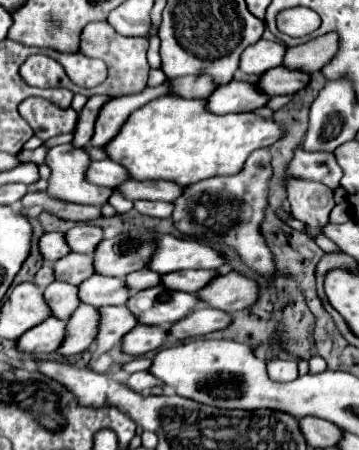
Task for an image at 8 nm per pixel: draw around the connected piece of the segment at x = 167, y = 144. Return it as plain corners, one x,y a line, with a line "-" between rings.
164,95
134,111
122,131
106,145
106,151
110,159
124,165
134,179
168,179
180,185
192,185
208,177
238,173
252,151
274,145
282,135
284,127
274,119
264,119
256,113
216,115
206,109
206,99
176,99
176,95

